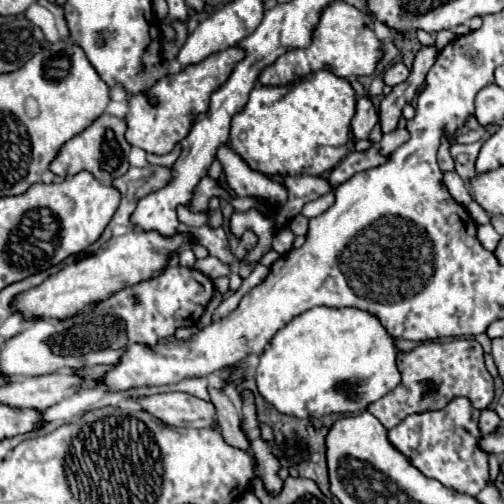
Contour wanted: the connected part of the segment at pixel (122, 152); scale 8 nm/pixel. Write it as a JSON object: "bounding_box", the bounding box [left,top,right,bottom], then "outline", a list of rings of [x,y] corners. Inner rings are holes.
{"bounding_box":[50,114,132,182],"outline":[[[102,114],[92,126],[88,126],[82,134],[74,136],[72,140],[68,140],[64,144],[64,148],[60,150],[60,154],[56,156],[56,160],[50,164],[50,170],[62,178],[74,176],[82,170],[88,170],[96,180],[102,182],[102,170],[108,176],[108,182],[124,176],[130,168],[128,162],[128,154],[132,150],[132,146],[128,144],[128,140],[124,138],[126,134],[126,122],[112,116],[112,114]]]}

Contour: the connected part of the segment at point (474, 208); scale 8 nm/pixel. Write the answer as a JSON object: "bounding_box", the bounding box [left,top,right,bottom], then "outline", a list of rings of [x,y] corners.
{"bounding_box":[466,200,491,225],"outline":[[[474,200],[466,207],[466,210],[468,210],[468,214],[476,222],[476,225],[477,223],[480,225],[487,224],[491,221],[487,212]]]}

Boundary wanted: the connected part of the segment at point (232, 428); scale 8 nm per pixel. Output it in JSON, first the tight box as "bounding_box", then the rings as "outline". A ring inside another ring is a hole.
{"bounding_box":[208,386,248,450],"outline":[[[210,386],[208,392],[210,392],[210,402],[218,410],[218,426],[220,426],[220,432],[224,434],[224,438],[230,444],[236,444],[238,448],[248,450],[248,438],[240,430],[240,416],[236,412],[232,400],[224,394],[222,388],[212,388]]]}

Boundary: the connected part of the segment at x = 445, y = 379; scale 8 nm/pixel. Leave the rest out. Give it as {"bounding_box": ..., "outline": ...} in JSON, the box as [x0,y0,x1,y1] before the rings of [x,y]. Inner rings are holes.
{"bounding_box":[368,338,494,428],"outline":[[[454,338],[446,342],[424,342],[408,352],[406,360],[404,352],[398,352],[396,364],[400,368],[402,382],[368,408],[386,428],[394,428],[408,414],[442,408],[454,396],[466,396],[478,410],[488,408],[494,400],[494,378],[486,370],[484,350],[476,340]]]}

